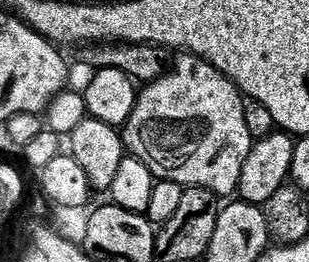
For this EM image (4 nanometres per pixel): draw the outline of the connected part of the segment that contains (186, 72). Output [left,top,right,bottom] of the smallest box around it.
[123,52,255,196]

